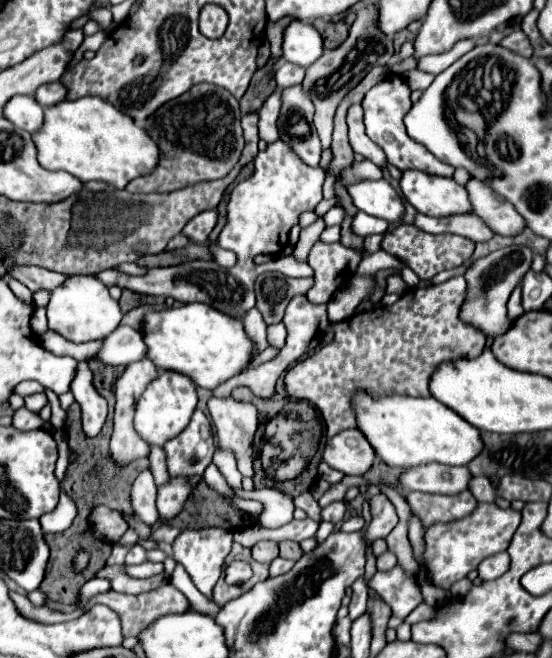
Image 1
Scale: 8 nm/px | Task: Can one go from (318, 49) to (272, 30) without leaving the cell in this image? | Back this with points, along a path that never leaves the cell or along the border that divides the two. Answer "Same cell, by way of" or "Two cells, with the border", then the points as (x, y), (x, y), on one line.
Two cells, with the border (282, 60), (282, 44), (284, 41), (284, 30), (294, 20), (297, 19)

